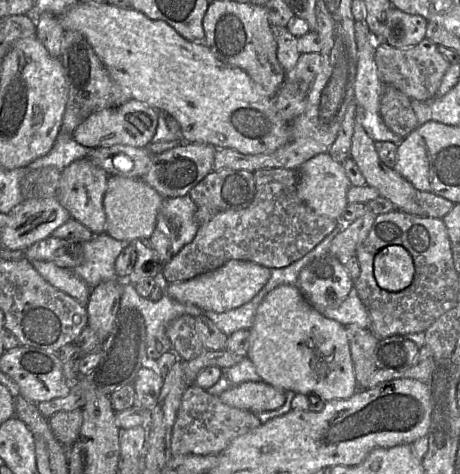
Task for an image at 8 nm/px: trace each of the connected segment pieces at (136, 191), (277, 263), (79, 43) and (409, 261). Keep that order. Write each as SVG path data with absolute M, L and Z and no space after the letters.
M109 176L103 199L106 213L105 233L117 240L134 242L150 238L157 228L157 215L164 197L142 178Z
M264 168L253 172L256 194L252 203L241 210L222 210L200 226L193 241L174 254L164 265L163 274L168 283L190 280L200 274L215 270L230 260L246 260L262 266L281 268L305 256L342 222L319 215L298 196L298 170Z
M64 32L60 60L68 83L68 100L60 132L71 135L75 128L91 114L103 109L118 107L132 99L131 92L110 77L105 65L80 32Z
M388 245L376 254L373 272L379 287L390 292L401 291L413 281L413 258L403 246Z

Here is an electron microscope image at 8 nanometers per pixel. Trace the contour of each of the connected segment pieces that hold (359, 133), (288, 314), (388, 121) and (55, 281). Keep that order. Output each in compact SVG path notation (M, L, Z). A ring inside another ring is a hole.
M357 110L354 124L351 158L365 177L366 184L377 189L381 196L389 199L395 209L424 216L423 208L417 201L418 190L379 158L375 149L375 141L362 125L359 110Z
M280 285L264 297L250 328L250 338L247 357L253 362L262 382L283 391L315 395L326 402L347 399L358 391L345 326L317 311L297 285Z
M384 85L380 99L380 115L386 126L402 138L419 126L412 100L391 85Z
M40 260L32 261L32 265L52 286L73 297L82 305L87 305L92 289L71 269Z

